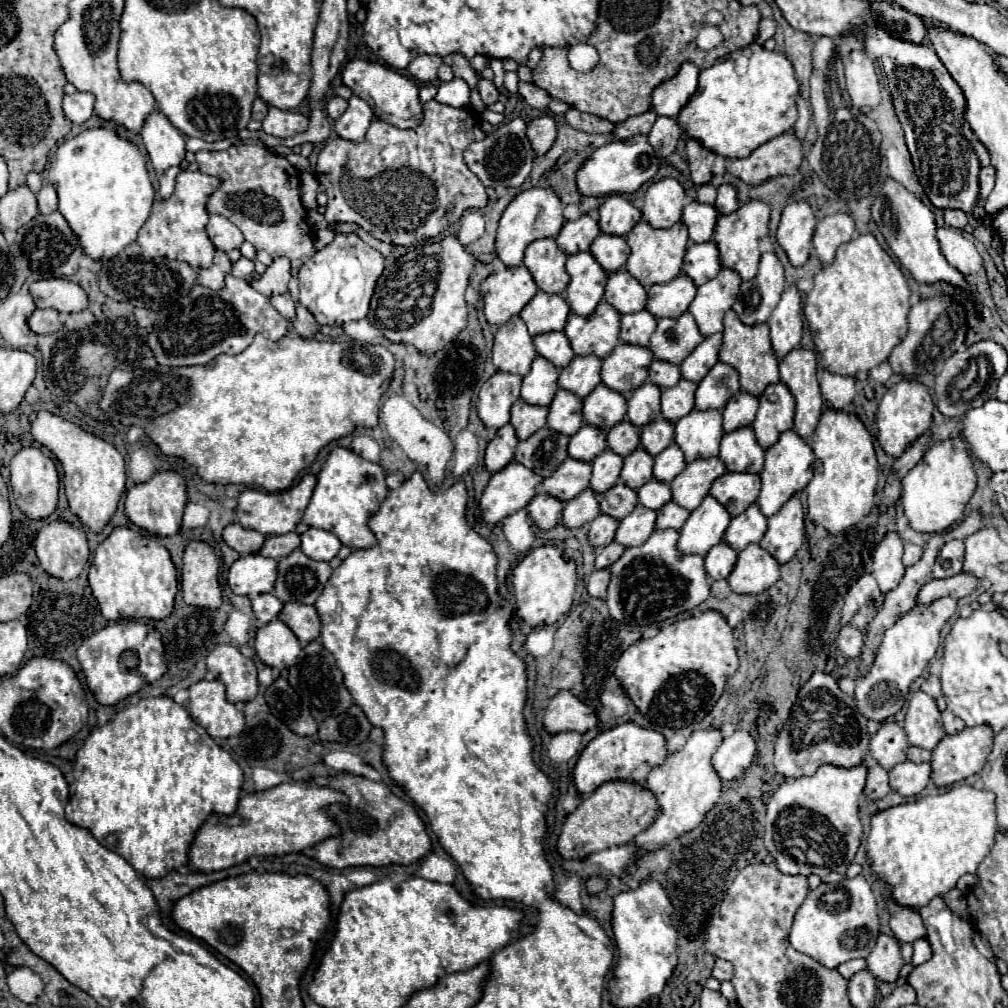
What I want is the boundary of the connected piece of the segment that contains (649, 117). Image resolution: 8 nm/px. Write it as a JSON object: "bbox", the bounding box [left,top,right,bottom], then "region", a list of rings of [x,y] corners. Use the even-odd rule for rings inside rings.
{"bbox":[614,111,656,141],"region":[[[646,111],[642,115],[636,115],[636,117],[628,117],[626,121],[622,123],[616,123],[616,129],[614,129],[614,135],[616,139],[620,141],[626,141],[634,135],[648,135],[648,131],[652,129],[652,123],[656,121],[656,113],[654,111]]]}

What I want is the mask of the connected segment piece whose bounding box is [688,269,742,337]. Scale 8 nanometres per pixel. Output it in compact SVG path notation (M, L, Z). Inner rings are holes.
M722 269L714 279L698 287L688 313L696 319L698 329L704 337L722 331L724 313L734 305L740 283L742 279L736 275L736 271Z

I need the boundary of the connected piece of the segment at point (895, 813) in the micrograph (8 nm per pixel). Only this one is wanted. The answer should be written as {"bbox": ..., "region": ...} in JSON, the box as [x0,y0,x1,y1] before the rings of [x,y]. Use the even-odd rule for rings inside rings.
{"bbox":[866,782,996,909],"region":[[[965,782],[954,783],[947,787],[946,793],[926,796],[924,790],[915,799],[880,811],[872,817],[870,835],[866,841],[866,853],[872,861],[870,871],[884,883],[892,899],[900,907],[920,909],[928,905],[934,897],[942,897],[950,889],[956,887],[956,881],[966,873],[976,873],[982,859],[988,855],[994,843],[996,827],[996,811],[994,811],[994,795],[990,791],[982,791],[970,787]]]}

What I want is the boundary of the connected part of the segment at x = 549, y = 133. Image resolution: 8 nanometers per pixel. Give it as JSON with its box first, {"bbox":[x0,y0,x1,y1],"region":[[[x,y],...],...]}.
{"bbox":[526,115,556,155],"region":[[[544,115],[540,119],[534,119],[528,123],[528,129],[526,129],[526,135],[532,143],[532,149],[536,155],[544,155],[554,139],[556,139],[556,123],[550,115]]]}

